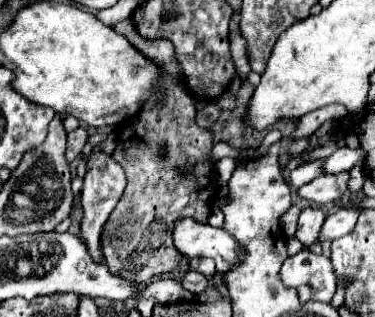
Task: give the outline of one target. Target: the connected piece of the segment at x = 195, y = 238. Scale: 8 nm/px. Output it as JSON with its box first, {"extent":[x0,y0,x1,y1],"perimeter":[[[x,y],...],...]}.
{"extent":[172,218,242,273],"perimeter":[[[180,218],[174,222],[172,240],[176,250],[186,260],[200,256],[214,258],[216,273],[226,272],[242,254],[240,246],[236,246],[236,240],[232,240],[228,232],[196,222],[192,218]]]}

